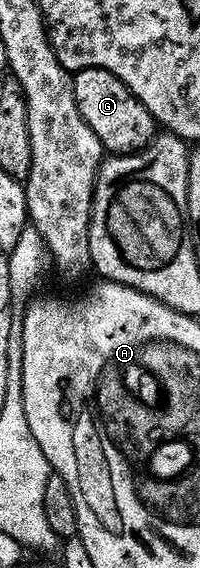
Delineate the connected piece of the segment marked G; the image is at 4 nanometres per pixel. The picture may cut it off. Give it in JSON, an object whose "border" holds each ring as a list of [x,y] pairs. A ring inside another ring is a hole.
{"border":[[[91,67],[75,72],[71,76],[74,101],[78,105],[78,113],[82,113],[82,121],[94,131],[94,137],[104,147],[105,152],[112,155],[130,155],[140,151],[158,134],[158,124],[154,116],[110,73],[104,69]]]}

